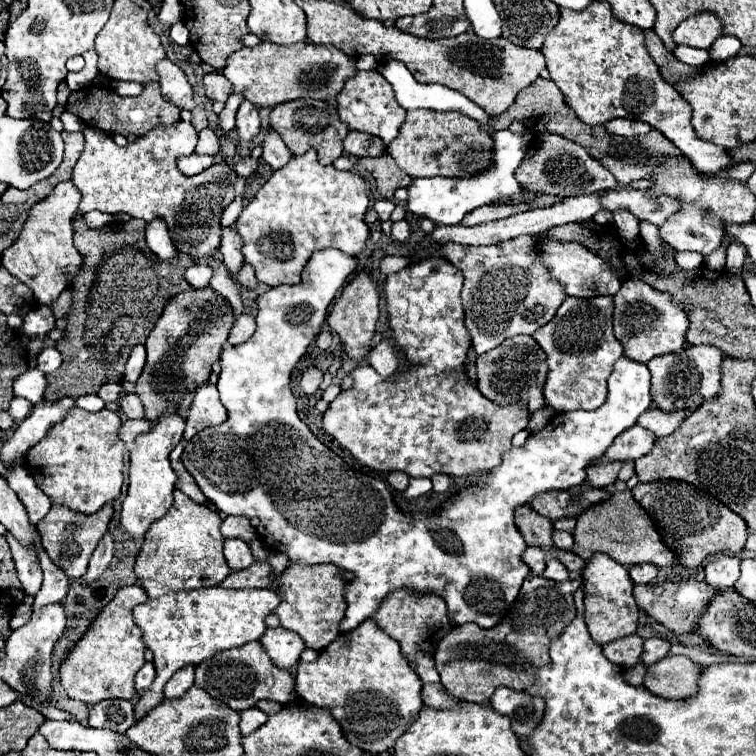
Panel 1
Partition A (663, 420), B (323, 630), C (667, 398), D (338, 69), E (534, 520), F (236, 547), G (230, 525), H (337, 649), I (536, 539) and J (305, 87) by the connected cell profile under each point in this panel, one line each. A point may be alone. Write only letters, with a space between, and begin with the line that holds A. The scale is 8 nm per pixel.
A
B
C
D J
E I
F
G
H

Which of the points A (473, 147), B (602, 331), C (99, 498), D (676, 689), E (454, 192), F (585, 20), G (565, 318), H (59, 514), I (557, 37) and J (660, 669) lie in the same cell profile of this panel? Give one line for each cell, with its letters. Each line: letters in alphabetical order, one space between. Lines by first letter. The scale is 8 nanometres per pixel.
A
B G
C
D J
E
F I
H

